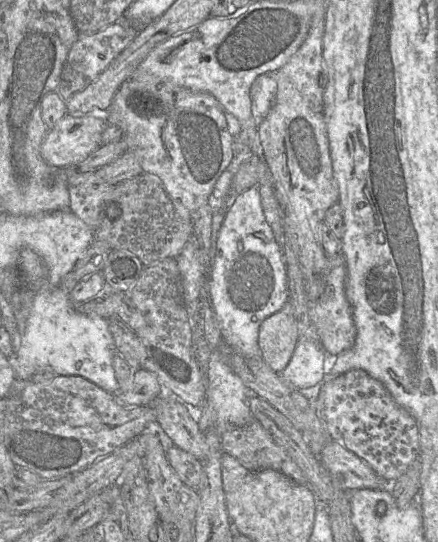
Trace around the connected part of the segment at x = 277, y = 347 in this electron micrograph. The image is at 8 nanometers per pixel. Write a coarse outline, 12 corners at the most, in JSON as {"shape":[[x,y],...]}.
{"shape":[[288,297],[260,325],[260,357],[283,372],[298,340]]}

